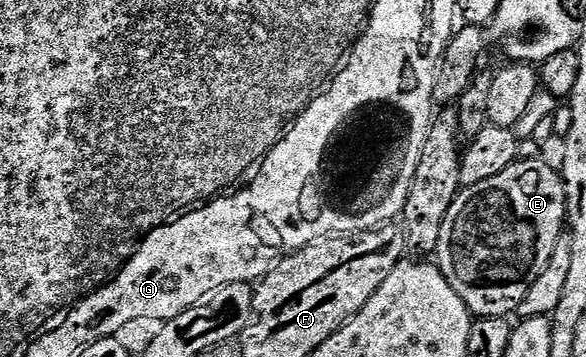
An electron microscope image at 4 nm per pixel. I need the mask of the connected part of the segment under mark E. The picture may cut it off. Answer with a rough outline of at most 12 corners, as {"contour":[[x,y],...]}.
{"contour":[[520,158],[460,187],[434,255],[472,317],[510,317],[567,224]]}

